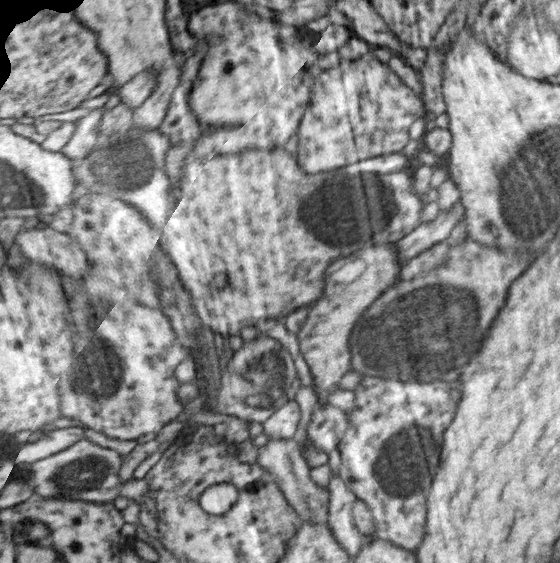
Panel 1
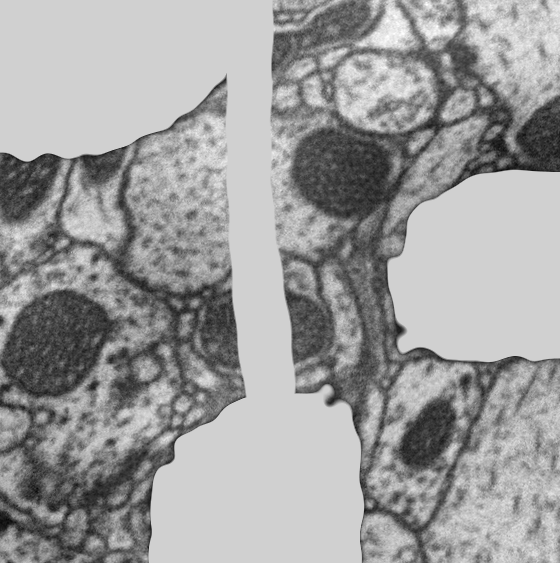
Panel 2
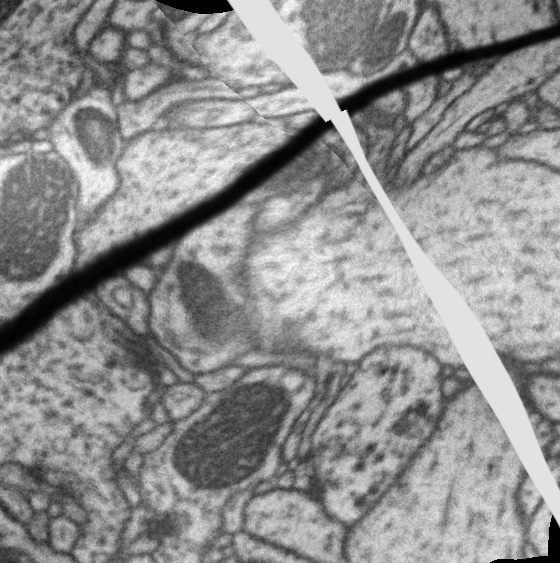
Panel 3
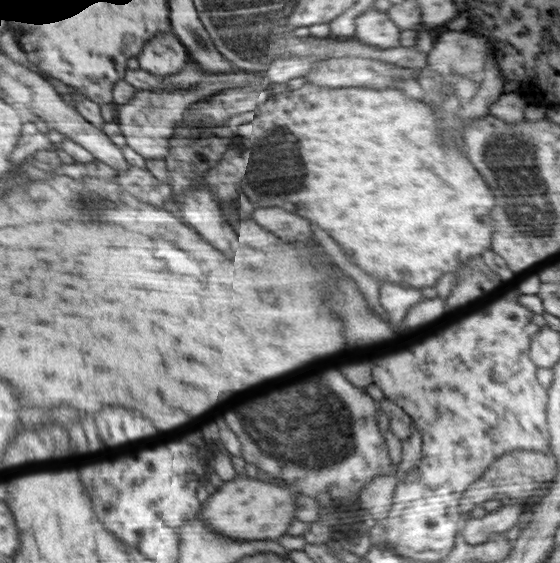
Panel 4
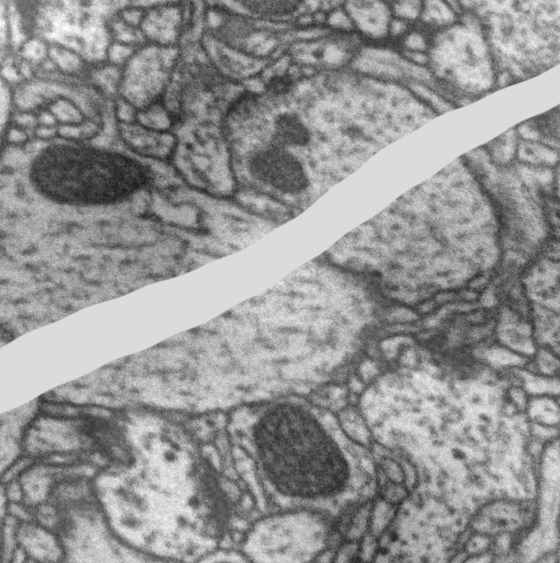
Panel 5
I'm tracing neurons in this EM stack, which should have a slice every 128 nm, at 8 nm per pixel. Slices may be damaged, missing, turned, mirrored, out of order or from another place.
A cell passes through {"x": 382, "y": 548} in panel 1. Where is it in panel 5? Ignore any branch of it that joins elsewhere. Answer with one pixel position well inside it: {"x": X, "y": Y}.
{"x": 286, "y": 543}

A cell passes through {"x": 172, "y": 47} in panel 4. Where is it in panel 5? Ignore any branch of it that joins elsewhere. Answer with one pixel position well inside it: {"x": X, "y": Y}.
{"x": 162, "y": 26}

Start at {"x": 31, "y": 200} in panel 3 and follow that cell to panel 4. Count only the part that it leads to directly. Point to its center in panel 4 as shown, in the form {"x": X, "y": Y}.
{"x": 538, "y": 217}

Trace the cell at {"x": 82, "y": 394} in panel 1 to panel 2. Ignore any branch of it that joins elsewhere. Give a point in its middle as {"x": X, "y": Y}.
{"x": 51, "y": 339}

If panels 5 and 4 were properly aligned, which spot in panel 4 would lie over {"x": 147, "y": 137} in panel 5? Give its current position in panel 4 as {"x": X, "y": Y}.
{"x": 150, "y": 176}

